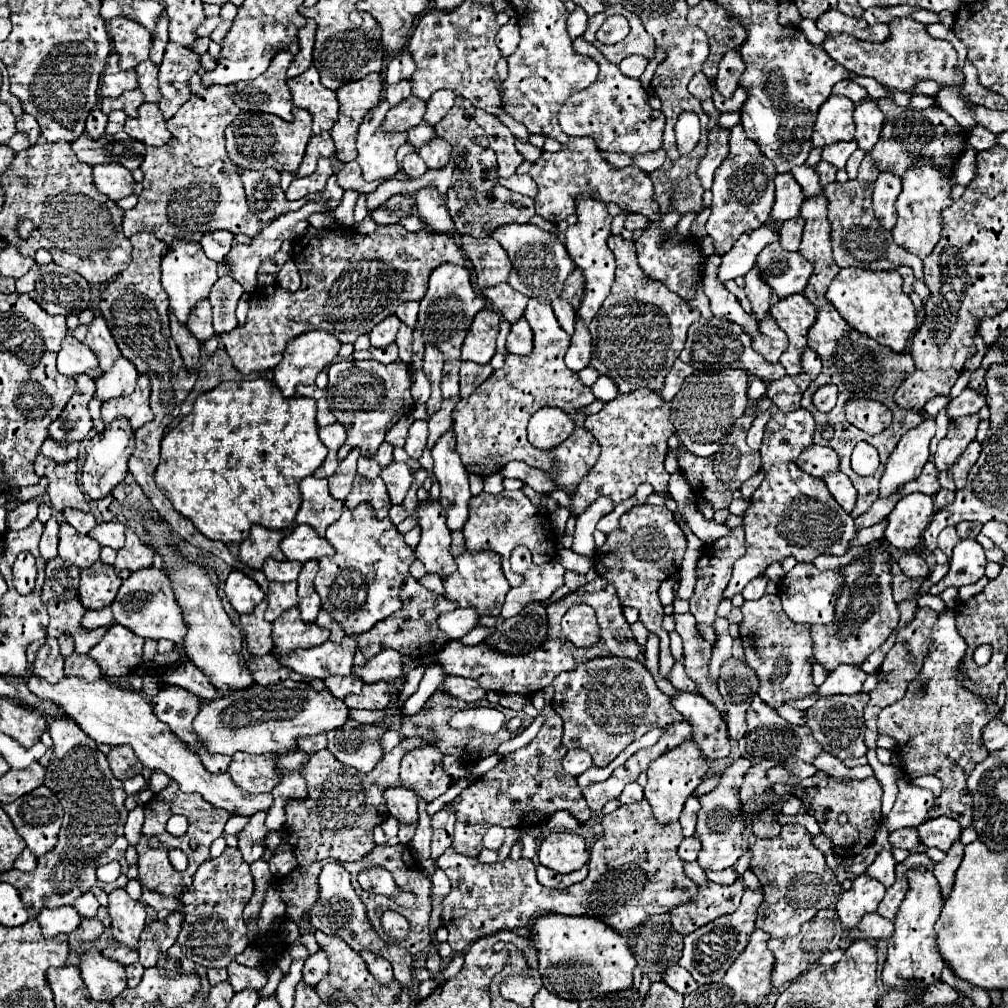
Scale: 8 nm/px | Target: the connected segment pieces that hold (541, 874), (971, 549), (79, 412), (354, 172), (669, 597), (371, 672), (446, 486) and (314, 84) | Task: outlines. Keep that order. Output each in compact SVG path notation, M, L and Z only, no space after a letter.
M538 865L536 867L536 875L538 875L538 883L542 883L544 887L550 887L550 889L566 889L566 887L574 885L576 881L582 881L588 875L588 867L584 865L580 871L570 873L570 875L558 875L556 871L550 871L548 867Z
M962 539L954 547L954 555L950 559L950 571L928 589L930 595L940 595L948 587L960 589L962 585L976 583L978 579L984 577L984 565L986 565L986 555L984 549L978 541L972 539Z
M76 375L76 393L68 401L62 415L50 425L50 437L60 443L82 441L92 429L92 417L88 413L88 403L96 393L96 383L88 375Z
M356 161L346 163L344 169L336 177L338 177L338 185L342 189L354 189L358 193L372 193L382 183L382 181L372 181L372 183L364 181L362 171L360 171L360 165Z
M672 577L672 581L670 581L670 579L662 581L660 591L658 591L662 605L670 605L670 603L674 601L674 583L676 583L676 579L674 579L674 577Z
M384 649L366 661L362 667L352 667L352 675L362 679L364 683L378 683L378 681L394 681L402 673L402 655L398 651Z
M448 429L432 447L434 477L440 485L440 505L448 513L448 529L458 531L468 519L468 473L456 451L456 435Z
M310 67L302 75L288 79L288 87L294 105L310 111L314 119L312 133L320 133L324 129L330 131L334 127L334 123L338 121L338 99L334 91L320 85L318 69Z

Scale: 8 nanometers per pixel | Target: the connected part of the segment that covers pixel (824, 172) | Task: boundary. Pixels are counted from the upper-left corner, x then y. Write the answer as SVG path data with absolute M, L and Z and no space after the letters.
M826 161L818 163L818 165L816 165L816 171L818 171L818 175L820 175L820 185L822 185L822 187L826 187L828 183L832 183L832 181L836 179L836 169L834 169L830 163L826 163Z

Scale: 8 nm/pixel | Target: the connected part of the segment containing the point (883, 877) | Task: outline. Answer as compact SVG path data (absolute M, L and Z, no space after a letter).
M880 851L876 861L868 867L866 875L880 881L886 887L892 887L894 885L894 867L896 867L896 861L894 861L892 853L890 851Z

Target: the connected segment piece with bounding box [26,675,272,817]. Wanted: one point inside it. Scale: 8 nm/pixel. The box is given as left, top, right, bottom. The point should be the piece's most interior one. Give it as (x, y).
(113, 714)

